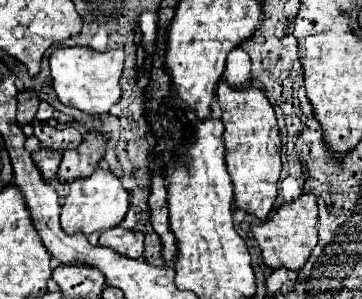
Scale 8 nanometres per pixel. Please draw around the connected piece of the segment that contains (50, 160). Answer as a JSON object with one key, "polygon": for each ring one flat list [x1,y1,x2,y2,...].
{"polygon":[[40,148,38,152,32,154,34,164,40,168,40,172,42,172,42,176,46,180,50,180,50,178,56,176,58,166,60,166,60,158,62,158,62,152,58,152,58,150,42,150]]}

